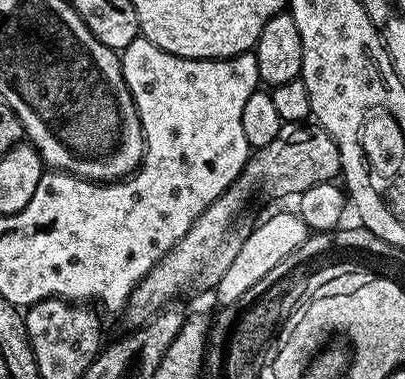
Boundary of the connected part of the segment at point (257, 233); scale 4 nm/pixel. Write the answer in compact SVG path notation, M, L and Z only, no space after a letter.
M294 210L278 212L275 216L268 217L263 224L256 225L247 236L241 237L242 245L240 250L236 250L236 258L232 261L232 266L228 266L224 278L220 278L216 289L219 302L226 308L232 307L234 303L238 304L244 292L264 277L272 266L276 266L296 250L306 240L307 235L306 224Z

